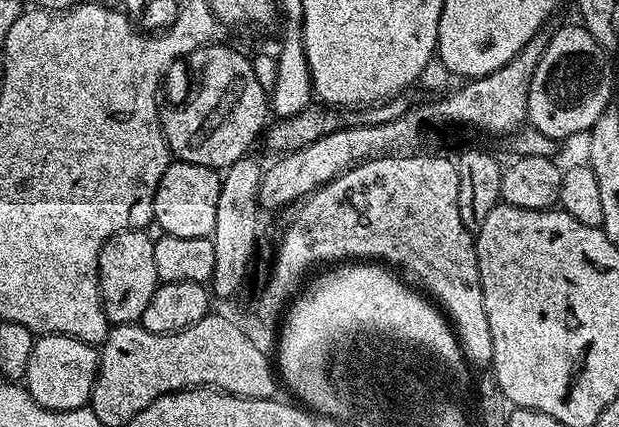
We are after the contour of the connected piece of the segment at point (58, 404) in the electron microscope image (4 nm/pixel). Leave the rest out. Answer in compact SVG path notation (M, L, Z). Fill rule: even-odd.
M46 334L33 343L23 385L31 397L48 410L79 410L88 407L97 379L98 357L96 345L66 334Z

